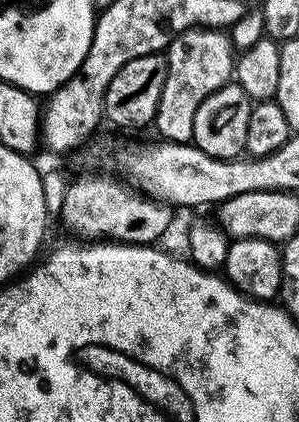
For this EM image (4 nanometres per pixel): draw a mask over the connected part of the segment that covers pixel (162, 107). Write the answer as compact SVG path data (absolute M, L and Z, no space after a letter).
M190 27L188 31L174 35L167 48L165 60L167 77L163 83L163 97L159 97L159 109L155 128L162 140L171 143L189 143L195 129L195 112L211 93L231 82L235 75L235 48L230 36L215 27Z

